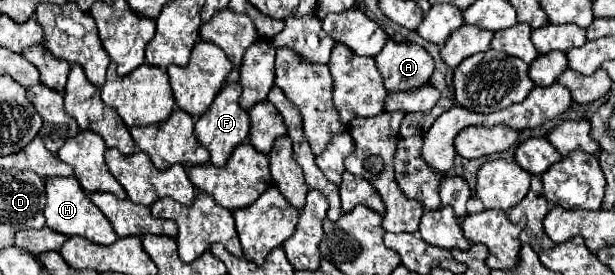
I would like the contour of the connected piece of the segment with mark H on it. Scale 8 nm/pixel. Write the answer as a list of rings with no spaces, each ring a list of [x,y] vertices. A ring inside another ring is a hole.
[[[71,176],[71,178],[47,178],[45,180],[45,196],[47,196],[47,204],[45,204],[45,218],[47,218],[47,226],[55,232],[61,234],[79,234],[95,244],[111,244],[115,242],[119,236],[115,234],[111,222],[107,220],[107,216],[89,200],[89,196],[85,194],[85,190],[81,188],[81,184]]]

